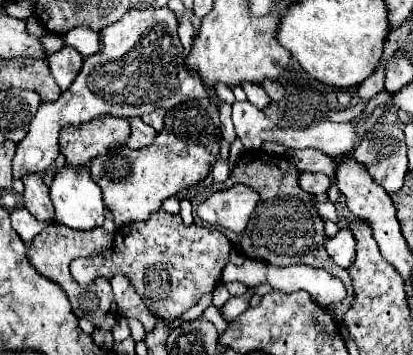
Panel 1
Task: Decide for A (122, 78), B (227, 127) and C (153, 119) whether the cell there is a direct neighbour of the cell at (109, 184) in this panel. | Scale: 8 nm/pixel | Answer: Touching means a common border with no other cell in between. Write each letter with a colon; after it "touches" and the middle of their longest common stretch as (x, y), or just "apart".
A: touches (176, 105)
B: touches (219, 122)
C: touches (163, 121)

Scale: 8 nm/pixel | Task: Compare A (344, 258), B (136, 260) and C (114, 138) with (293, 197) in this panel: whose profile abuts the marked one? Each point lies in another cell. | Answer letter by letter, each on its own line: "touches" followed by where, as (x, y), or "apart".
A: touches (324, 245)
B: touches (227, 238)
C: apart

